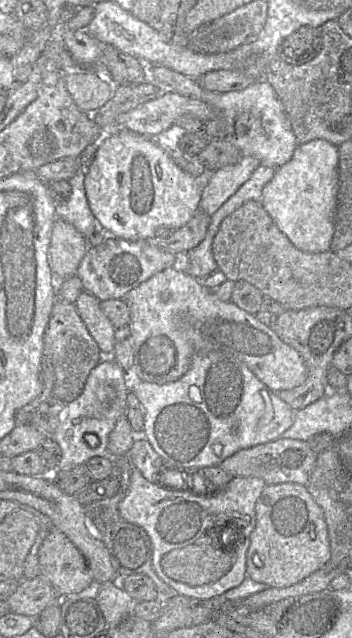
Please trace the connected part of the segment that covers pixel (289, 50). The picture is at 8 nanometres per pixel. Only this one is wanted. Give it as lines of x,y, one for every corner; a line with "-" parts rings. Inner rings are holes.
302,26
284,40
278,57
289,64
301,65
314,59
322,48
321,27

